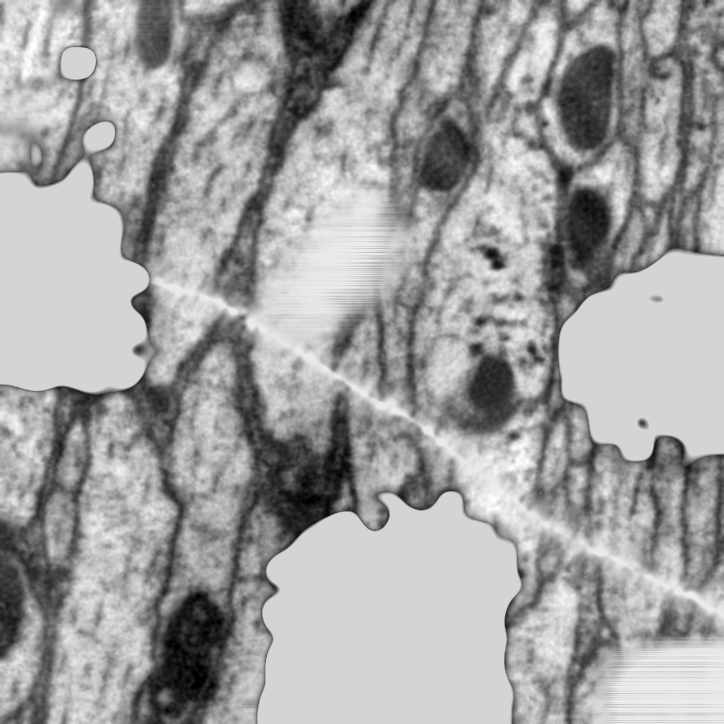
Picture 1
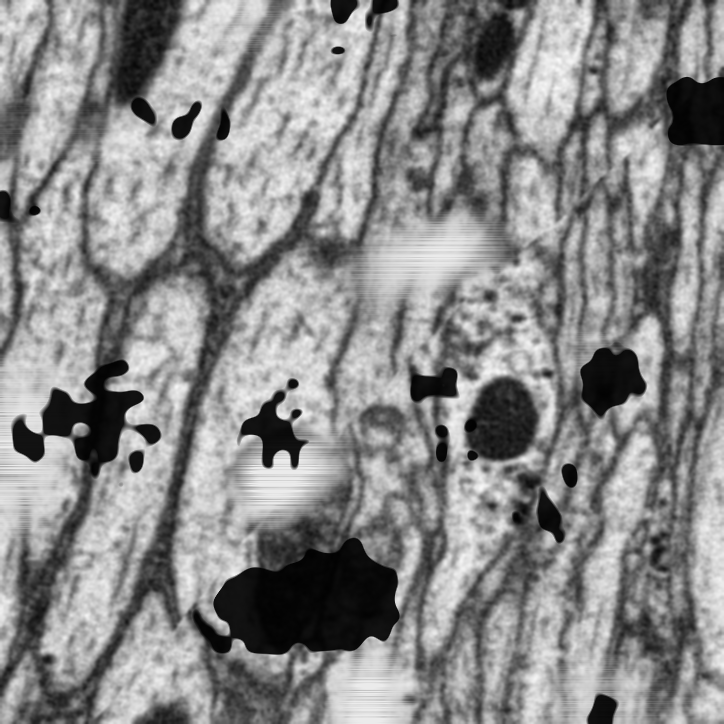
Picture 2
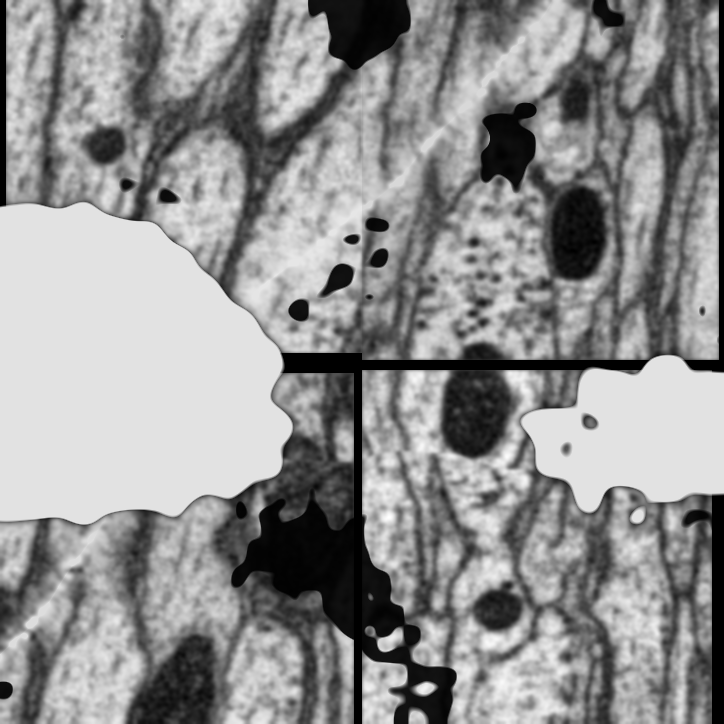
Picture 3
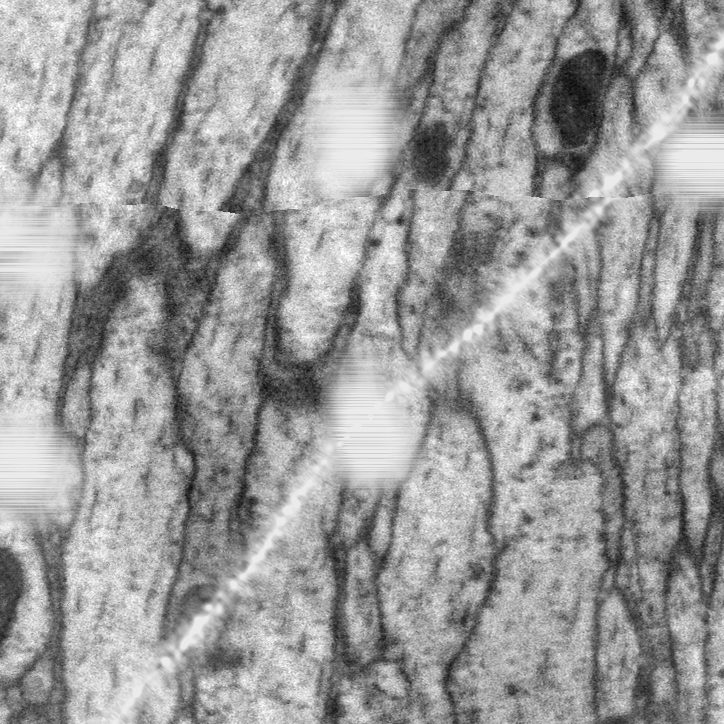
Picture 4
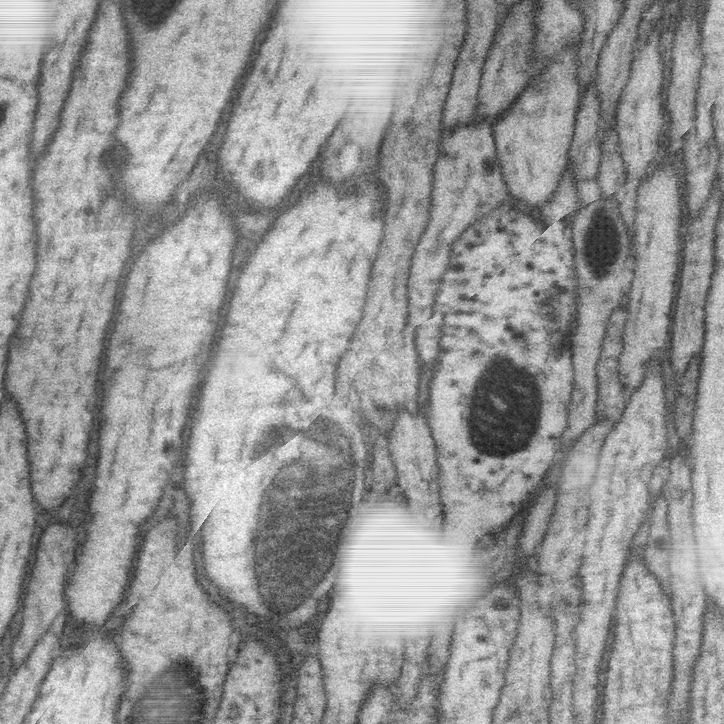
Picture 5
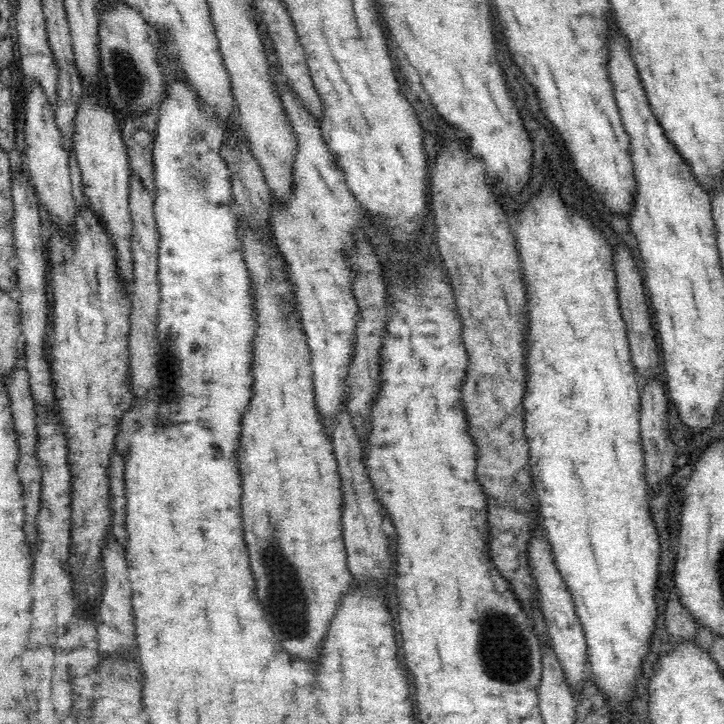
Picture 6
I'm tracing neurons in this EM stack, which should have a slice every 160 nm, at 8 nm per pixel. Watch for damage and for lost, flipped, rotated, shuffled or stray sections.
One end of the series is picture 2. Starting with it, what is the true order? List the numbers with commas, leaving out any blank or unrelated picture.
2, 5, 3, 1, 4, 6

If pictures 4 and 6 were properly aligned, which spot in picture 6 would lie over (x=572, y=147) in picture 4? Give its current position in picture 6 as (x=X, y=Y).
(x=134, y=140)

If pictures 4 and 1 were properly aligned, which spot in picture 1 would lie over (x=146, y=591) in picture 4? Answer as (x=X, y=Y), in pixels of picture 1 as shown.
(x=148, y=587)

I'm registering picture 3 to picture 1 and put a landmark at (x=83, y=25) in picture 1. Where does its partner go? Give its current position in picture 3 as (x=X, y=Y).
(x=76, y=25)

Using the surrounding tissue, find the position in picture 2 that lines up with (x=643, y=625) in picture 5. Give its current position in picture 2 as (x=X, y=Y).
(x=642, y=625)

